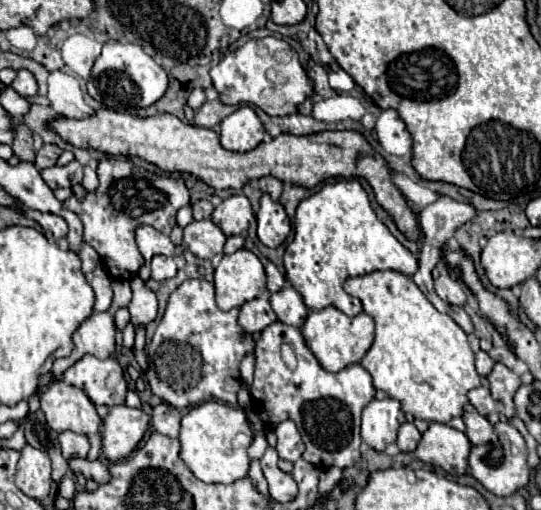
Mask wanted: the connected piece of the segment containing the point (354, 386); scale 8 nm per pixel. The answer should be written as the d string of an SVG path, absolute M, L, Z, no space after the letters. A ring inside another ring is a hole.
M276 320L266 326L256 342L256 372L250 386L252 408L266 424L276 428L284 420L292 420L302 436L306 452L302 458L316 468L348 468L360 460L360 414L374 398L372 376L362 364L350 364L332 374L326 372L314 354L306 348L298 328ZM290 346L296 356L296 368L290 370L282 360L282 348Z

